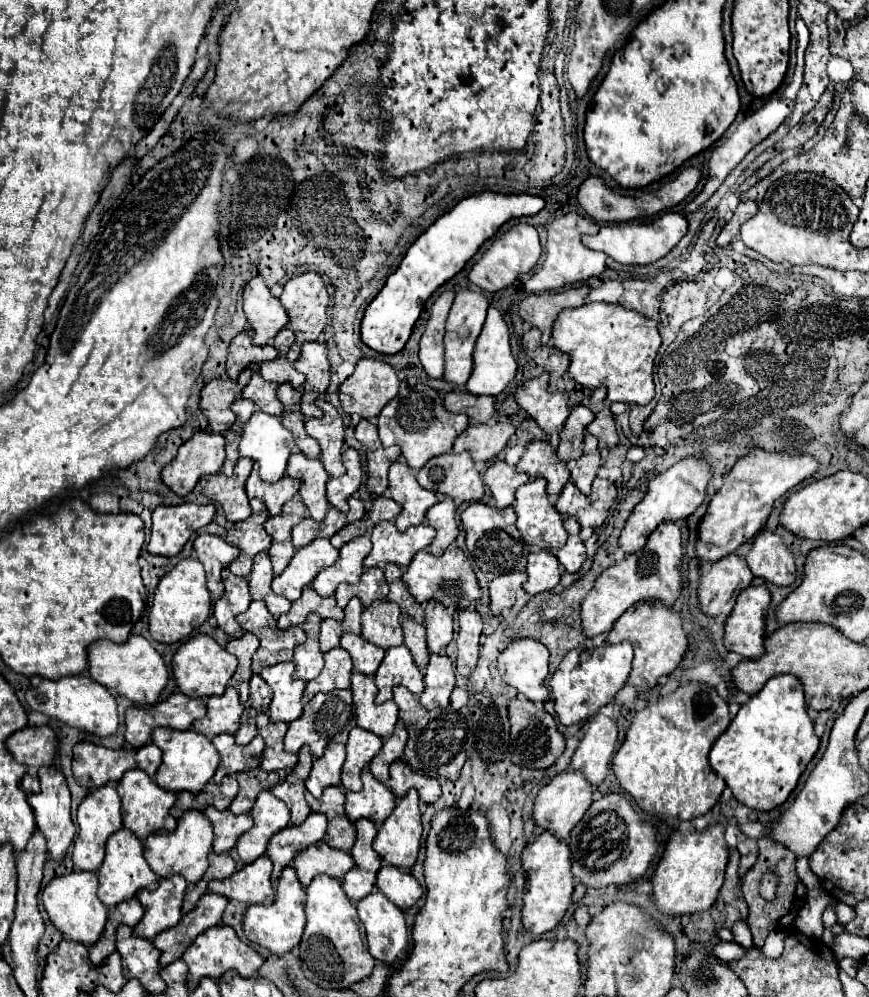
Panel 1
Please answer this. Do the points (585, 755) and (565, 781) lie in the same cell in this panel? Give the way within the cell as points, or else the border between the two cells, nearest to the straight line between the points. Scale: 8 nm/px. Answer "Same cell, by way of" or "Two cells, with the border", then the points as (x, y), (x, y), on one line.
Two cells, with the border (569, 769), (572, 769), (573, 771), (583, 772), (585, 774), (585, 779), (588, 779), (589, 783), (593, 784), (593, 787), (597, 787)

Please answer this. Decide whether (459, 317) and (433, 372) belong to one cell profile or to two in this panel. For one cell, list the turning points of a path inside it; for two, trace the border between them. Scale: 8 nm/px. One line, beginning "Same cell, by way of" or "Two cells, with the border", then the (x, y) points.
Two cells, with the border (443, 378), (445, 374), (445, 348), (443, 339), (445, 336), (446, 320), (448, 319), (455, 298), (455, 293)

